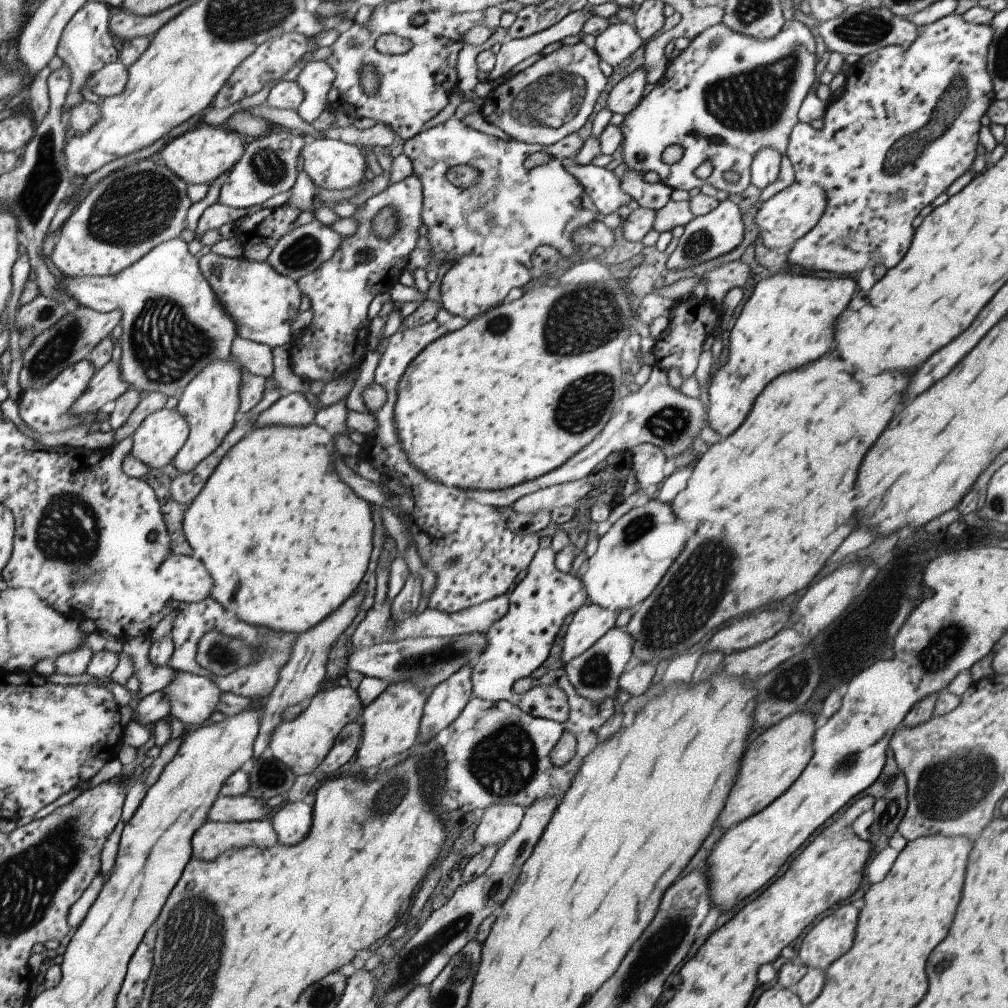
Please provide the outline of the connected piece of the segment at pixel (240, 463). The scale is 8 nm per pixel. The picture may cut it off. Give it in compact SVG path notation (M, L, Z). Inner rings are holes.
M311 422L307 427L275 426L253 429L245 434L232 448L225 451L223 458L219 460L219 464L215 466L211 476L207 478L197 496L191 500L191 504L184 510L183 536L185 542L191 548L191 554L199 559L209 572L209 578L211 578L209 597L213 598L221 608L229 610L233 619L253 627L269 628L269 631L277 633L301 635L301 632L306 632L313 628L315 624L320 624L325 616L329 616L349 596L352 596L351 592L361 582L361 576L363 576L367 564L373 564L369 556L371 557L371 550L373 550L371 548L371 536L373 536L371 520L375 517L372 514L370 504L365 500L361 500L359 496L355 496L345 484L341 484L341 480L331 470L333 453L337 453L337 451L334 448L331 435L314 422Z

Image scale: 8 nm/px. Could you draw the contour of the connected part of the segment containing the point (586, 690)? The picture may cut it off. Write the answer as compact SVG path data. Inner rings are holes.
M614 626L599 638L590 648L580 656L573 658L563 666L568 684L573 686L576 696L591 703L601 703L606 699L613 699L617 694L617 682L632 660L632 641L623 628Z

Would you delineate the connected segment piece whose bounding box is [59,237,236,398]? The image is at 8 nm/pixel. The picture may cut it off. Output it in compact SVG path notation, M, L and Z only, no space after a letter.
M180 237L159 243L136 263L108 276L73 277L67 280L64 276L59 277L59 288L65 288L65 293L81 304L81 307L100 313L121 310L119 372L121 380L141 395L161 392L167 398L179 396L183 388L193 380L193 376L197 376L209 362L227 362L231 358L230 344L236 336L235 324L215 298L207 280L201 276L198 259L189 253L185 241Z

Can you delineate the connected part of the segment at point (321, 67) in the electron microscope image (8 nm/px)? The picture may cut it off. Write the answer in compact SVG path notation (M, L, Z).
M325 60L309 61L301 68L295 82L303 88L303 102L297 106L296 112L303 122L311 124L328 108L326 98L333 78L335 72L325 64Z

